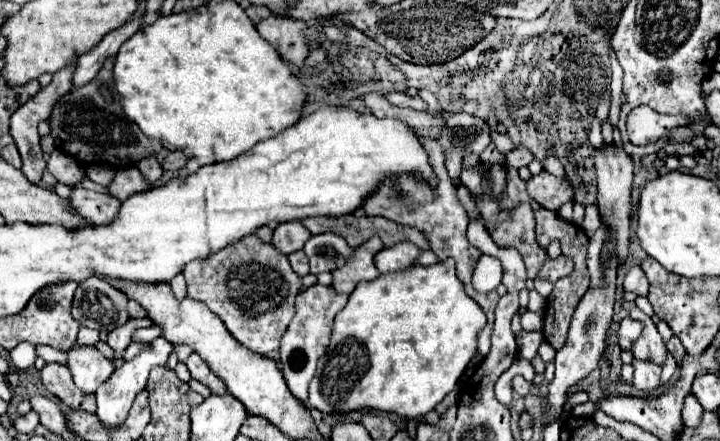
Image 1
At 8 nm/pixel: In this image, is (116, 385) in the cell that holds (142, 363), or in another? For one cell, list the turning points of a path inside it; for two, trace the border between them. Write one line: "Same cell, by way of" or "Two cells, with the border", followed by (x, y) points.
Same cell, by way of (129, 375)

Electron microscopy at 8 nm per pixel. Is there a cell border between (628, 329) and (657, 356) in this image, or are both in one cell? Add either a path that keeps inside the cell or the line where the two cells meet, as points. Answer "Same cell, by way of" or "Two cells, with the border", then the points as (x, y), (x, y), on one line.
Two cells, with the border (627, 316), (631, 317), (633, 320), (642, 323), (643, 327), (641, 335), (637, 338), (637, 340), (635, 340), (635, 343), (633, 344), (631, 350)

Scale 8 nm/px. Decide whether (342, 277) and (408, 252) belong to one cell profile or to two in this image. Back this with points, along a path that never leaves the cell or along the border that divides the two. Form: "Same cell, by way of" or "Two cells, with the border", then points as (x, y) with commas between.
Two cells, with the border (380, 274), (380, 272), (377, 270), (376, 265), (374, 265), (374, 257), (378, 254), (378, 251), (381, 251), (384, 247)

